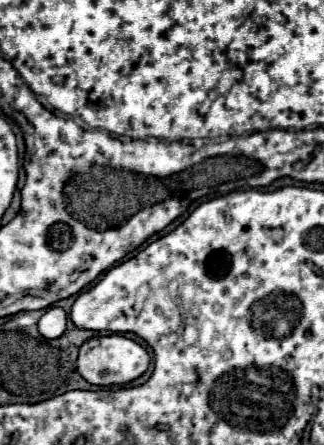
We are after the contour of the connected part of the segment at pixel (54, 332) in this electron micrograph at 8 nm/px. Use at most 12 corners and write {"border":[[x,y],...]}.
{"border":[[50,307],[38,321],[46,339],[56,339],[66,329],[66,311]]}

